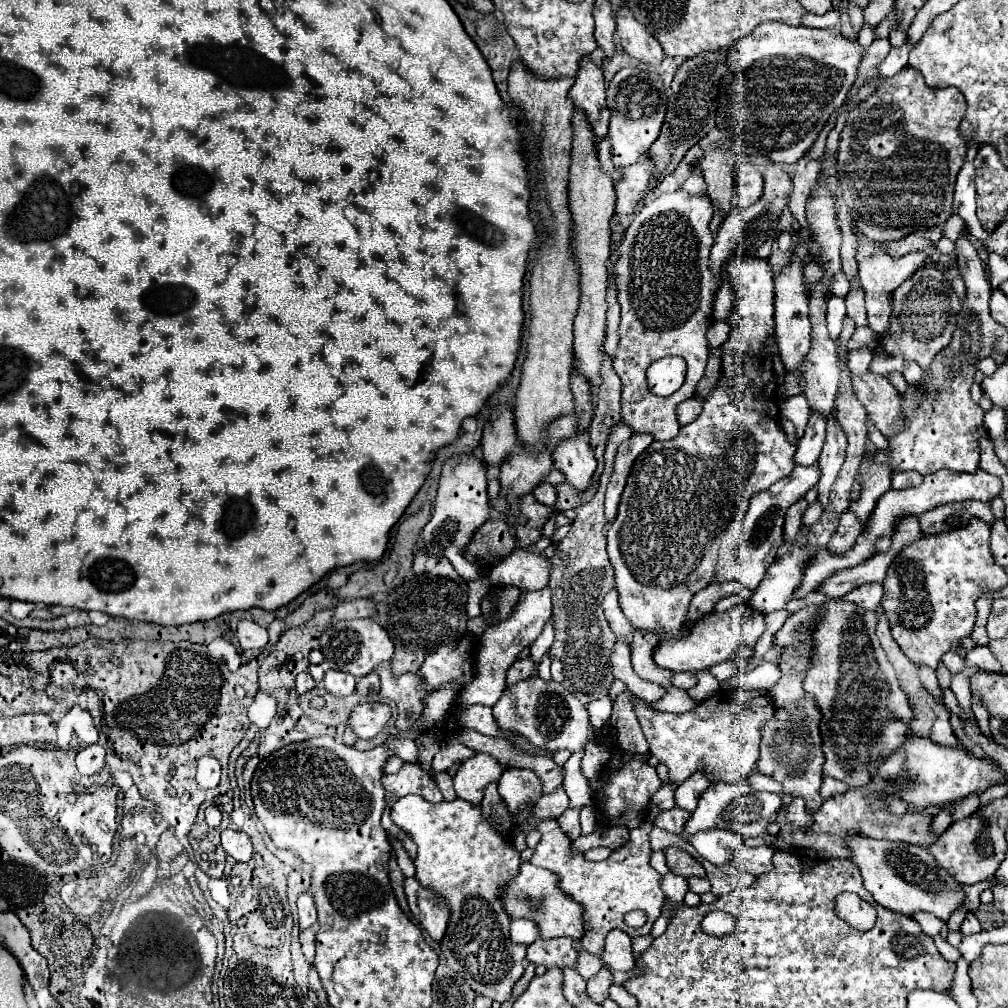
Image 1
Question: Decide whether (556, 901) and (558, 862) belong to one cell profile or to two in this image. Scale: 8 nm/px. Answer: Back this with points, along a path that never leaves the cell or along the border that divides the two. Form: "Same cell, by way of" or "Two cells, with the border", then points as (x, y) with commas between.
Two cells, with the border (530, 862), (534, 866), (539, 866), (555, 873), (558, 877), (557, 887), (574, 902), (580, 903), (580, 906), (583, 908), (584, 930)

